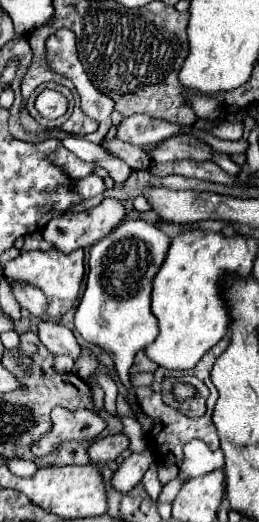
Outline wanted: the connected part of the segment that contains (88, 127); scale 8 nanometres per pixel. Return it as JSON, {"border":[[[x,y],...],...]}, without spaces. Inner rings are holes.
{"border":[[[75,92],[75,107],[72,116],[64,123],[62,129],[68,134],[90,134],[90,132],[94,132],[96,128],[98,128],[98,124],[82,114],[79,96]]]}

